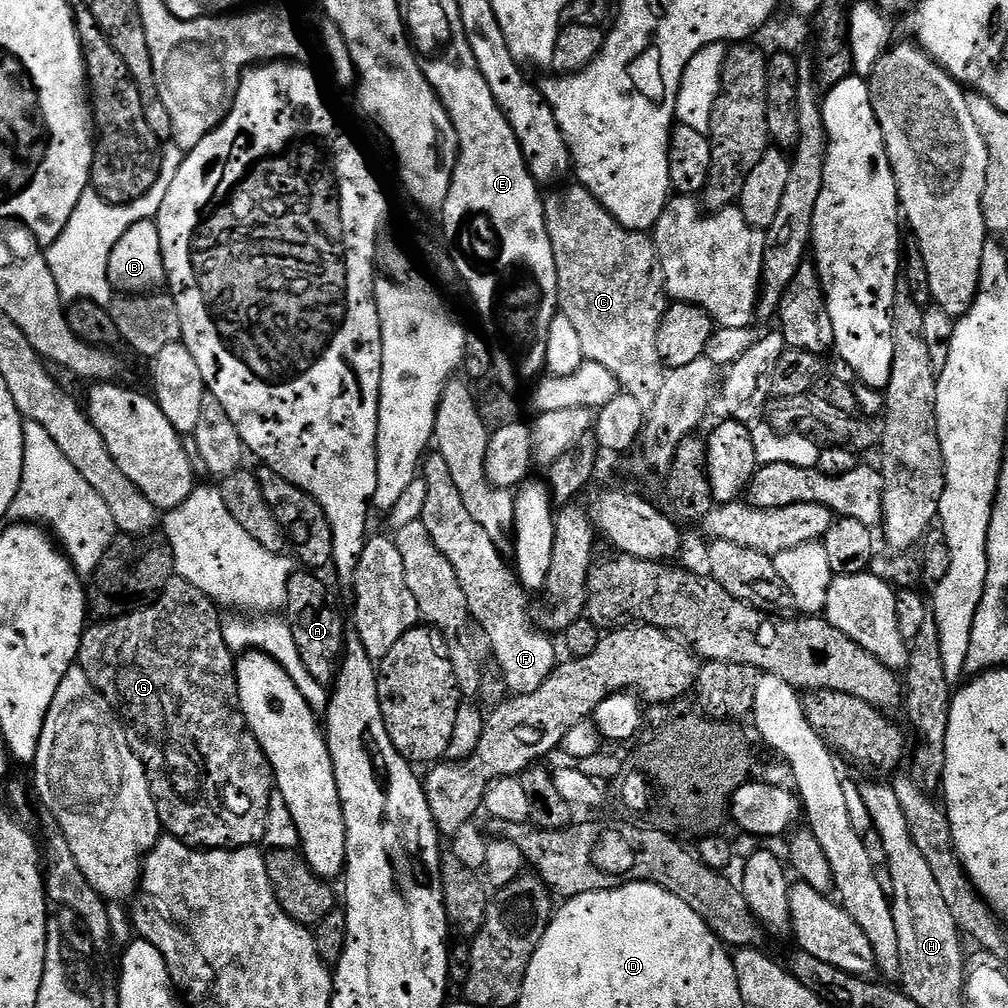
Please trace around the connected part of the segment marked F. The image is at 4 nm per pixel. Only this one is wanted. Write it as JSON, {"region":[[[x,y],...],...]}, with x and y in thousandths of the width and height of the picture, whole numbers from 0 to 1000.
{"region":[[[435,450],[426,451],[419,460],[419,475],[423,482],[423,498],[417,515],[423,526],[427,526],[431,542],[435,542],[442,558],[450,562],[450,569],[454,569],[454,577],[458,577],[458,589],[462,589],[467,614],[471,622],[473,619],[480,626],[488,642],[488,651],[500,670],[500,679],[505,683],[503,686],[513,690],[530,688],[530,685],[534,685],[534,681],[538,681],[538,677],[542,677],[544,670],[552,664],[554,652],[551,641],[544,636],[547,634],[532,626],[526,616],[526,599],[524,603],[520,580],[516,578],[509,561],[505,557],[503,560],[492,540],[486,538],[482,526],[462,510],[454,482],[450,482],[450,474],[446,474],[442,454]]]}

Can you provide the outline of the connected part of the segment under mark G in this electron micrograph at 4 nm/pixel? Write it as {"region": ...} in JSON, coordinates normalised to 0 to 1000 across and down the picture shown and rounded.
{"region":[[[178,573],[167,576],[159,590],[147,600],[129,607],[125,611],[117,611],[114,615],[95,617],[84,626],[79,635],[79,649],[77,662],[85,665],[85,673],[89,673],[91,680],[110,696],[115,703],[127,728],[127,738],[133,748],[143,757],[143,766],[147,770],[147,779],[151,785],[153,796],[157,800],[157,812],[160,822],[166,828],[179,833],[182,837],[195,843],[229,843],[231,841],[248,841],[257,838],[264,827],[264,812],[268,792],[272,785],[272,771],[270,761],[252,728],[246,723],[242,715],[242,707],[238,704],[238,690],[234,680],[234,655],[232,648],[224,641],[222,620],[219,604],[200,585],[188,581],[188,577]]]}

